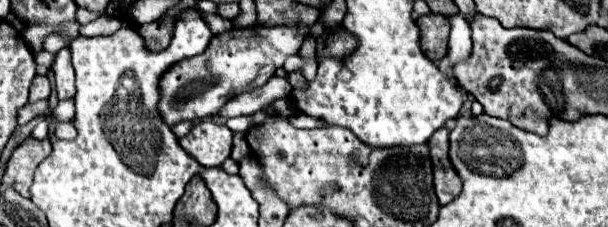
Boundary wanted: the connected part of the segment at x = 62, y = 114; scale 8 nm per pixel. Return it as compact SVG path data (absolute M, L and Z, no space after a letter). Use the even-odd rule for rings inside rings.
M73 99L69 101L59 101L59 105L55 107L55 111L51 113L51 119L49 121L49 133L47 133L47 139L53 139L53 133L55 133L55 127L59 123L65 123L65 121L73 121L75 117L75 105L73 105Z

